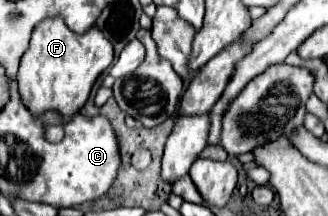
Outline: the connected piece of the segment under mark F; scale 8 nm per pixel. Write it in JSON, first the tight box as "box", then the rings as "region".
{"box":[16,17,112,119],"region":[[[62,17],[44,19],[40,25],[36,25],[30,47],[22,55],[16,75],[22,101],[36,115],[56,109],[68,119],[86,103],[94,81],[104,69],[110,67],[112,59],[112,43],[100,33],[100,29],[96,29],[96,25],[78,35],[68,29]]]}

